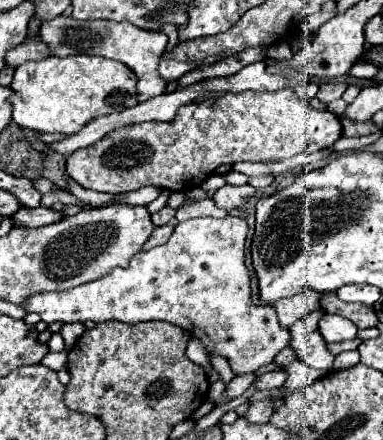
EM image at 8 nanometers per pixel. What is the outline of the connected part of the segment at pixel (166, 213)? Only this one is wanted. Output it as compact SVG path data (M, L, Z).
M165 206L159 212L151 214L151 222L153 222L153 226L165 226L173 216L175 216L175 210L169 208L169 206Z

